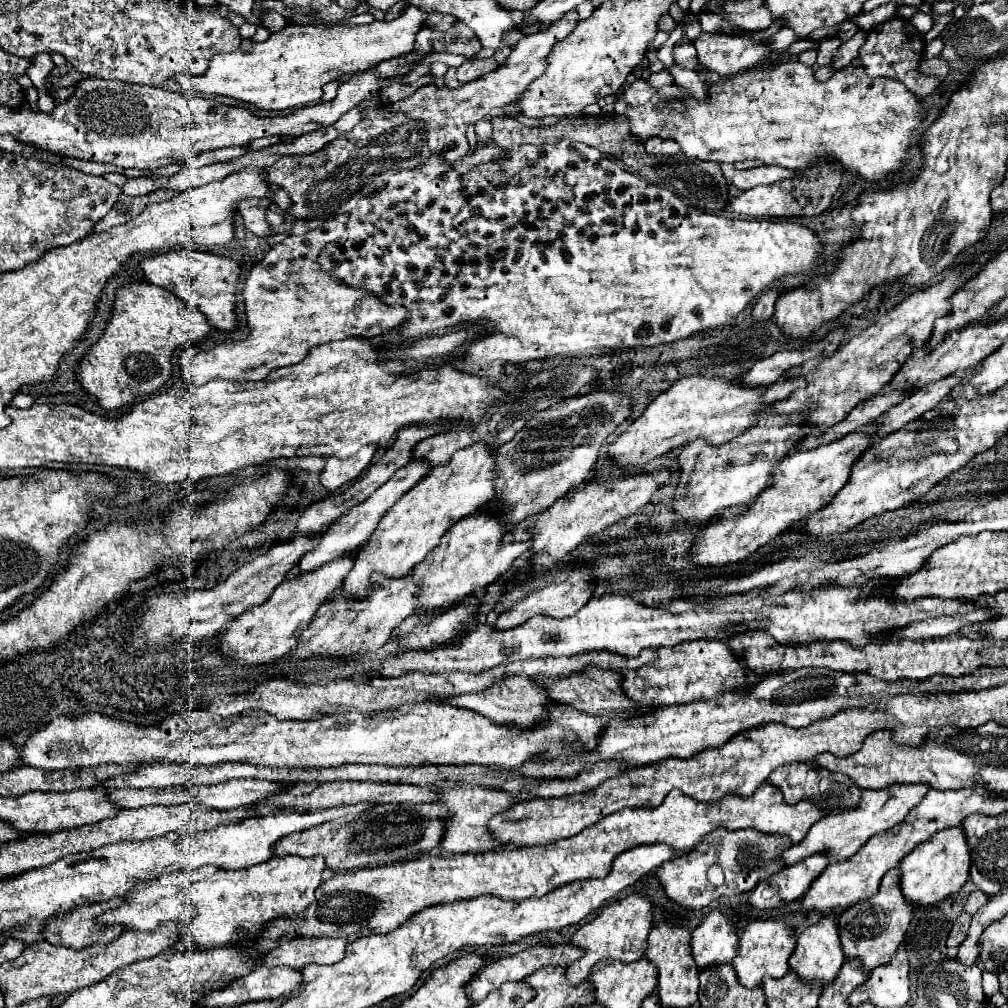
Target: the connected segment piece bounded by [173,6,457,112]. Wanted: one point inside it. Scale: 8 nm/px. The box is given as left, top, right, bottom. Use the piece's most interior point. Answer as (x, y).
(288, 70)

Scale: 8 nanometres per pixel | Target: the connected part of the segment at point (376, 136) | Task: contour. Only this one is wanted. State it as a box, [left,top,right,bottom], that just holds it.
[267,12,577,220]

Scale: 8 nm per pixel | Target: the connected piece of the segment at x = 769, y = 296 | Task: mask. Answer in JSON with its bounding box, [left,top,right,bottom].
[753,288,779,320]

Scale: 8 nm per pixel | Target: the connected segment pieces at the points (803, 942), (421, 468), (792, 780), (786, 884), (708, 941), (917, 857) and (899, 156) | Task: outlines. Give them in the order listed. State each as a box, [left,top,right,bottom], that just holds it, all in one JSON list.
[[789,914,845,984],[293,458,429,574],[767,762,861,808],[749,854,829,910],[691,910,739,968],[901,826,969,904],[615,62,923,180]]

